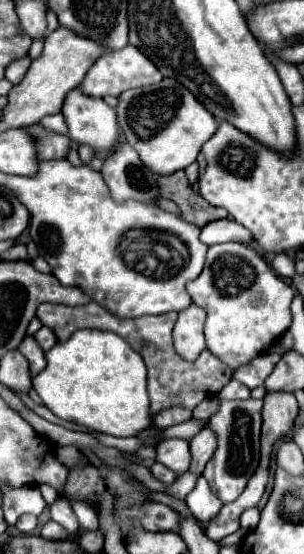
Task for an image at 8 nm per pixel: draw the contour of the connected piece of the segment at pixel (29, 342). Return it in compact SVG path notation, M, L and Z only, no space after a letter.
M26 335L24 341L18 345L18 351L30 361L30 369L32 369L32 375L40 373L46 359L44 359L44 351L40 349L40 345L36 343L36 339L32 335Z

